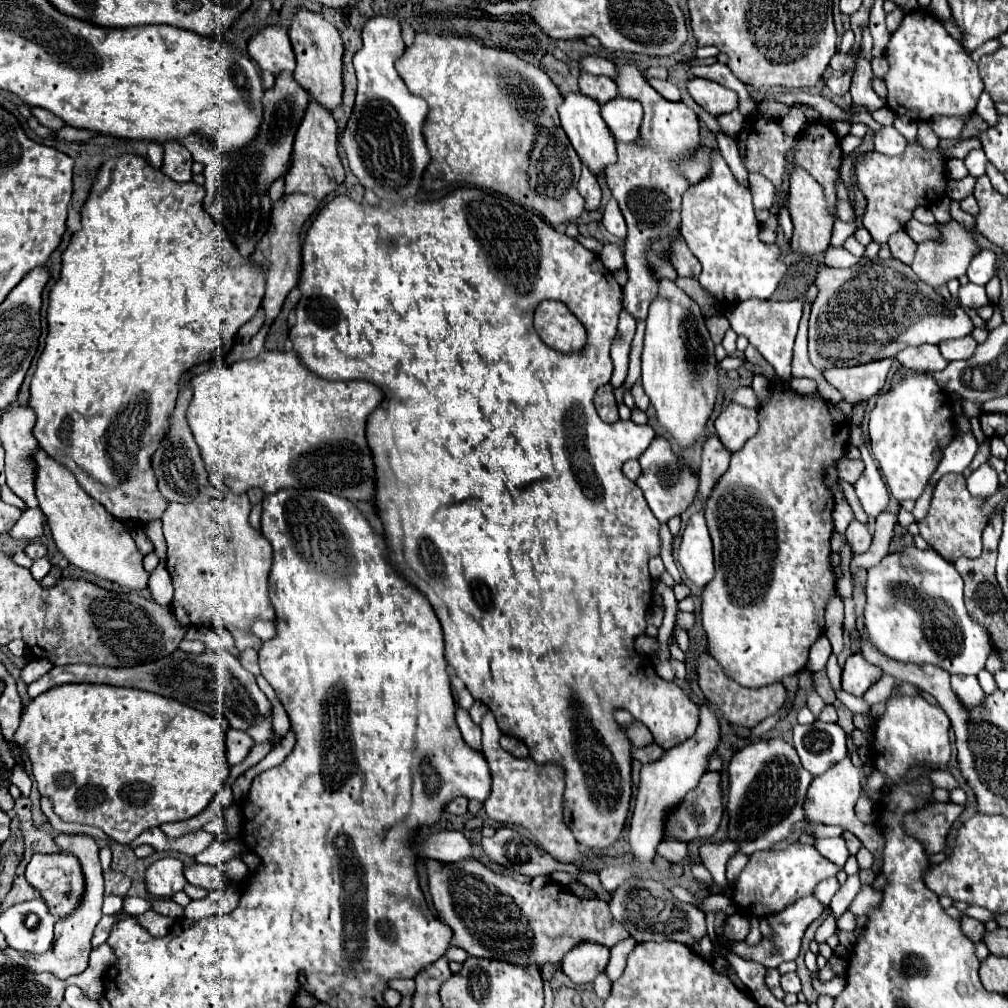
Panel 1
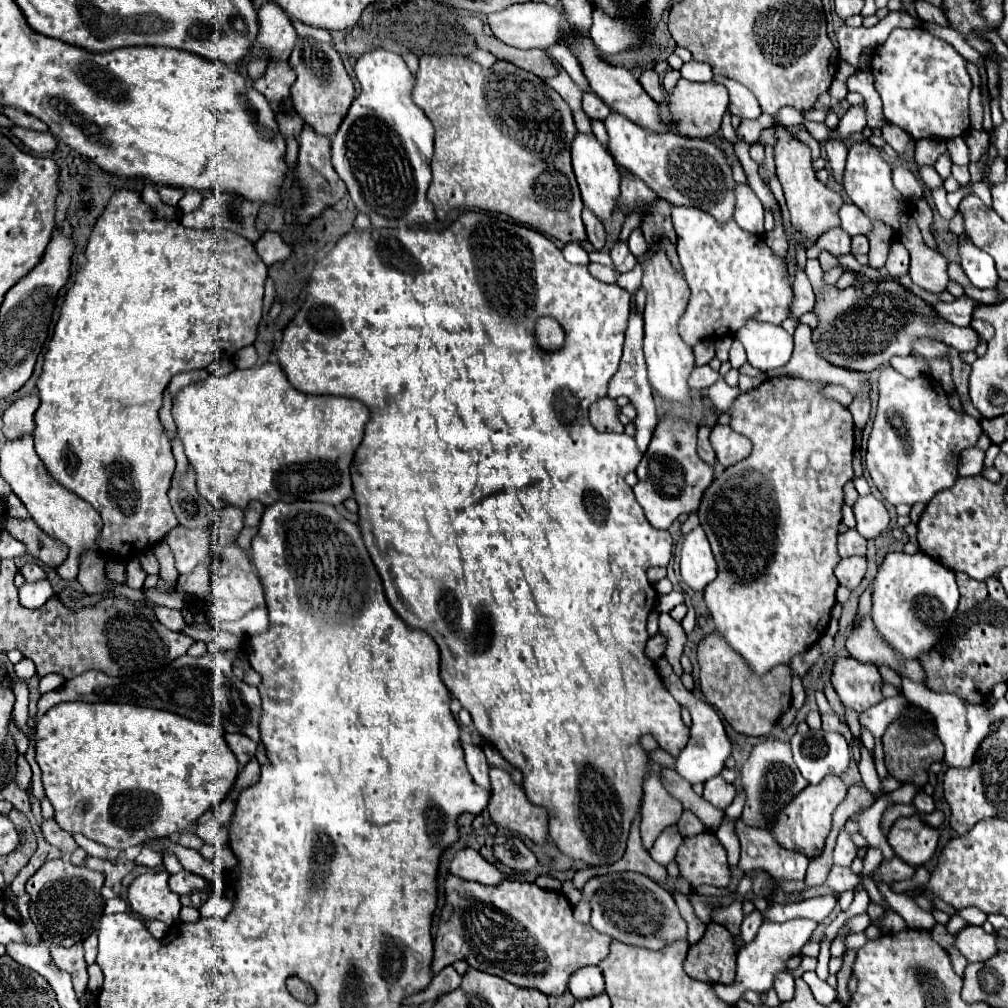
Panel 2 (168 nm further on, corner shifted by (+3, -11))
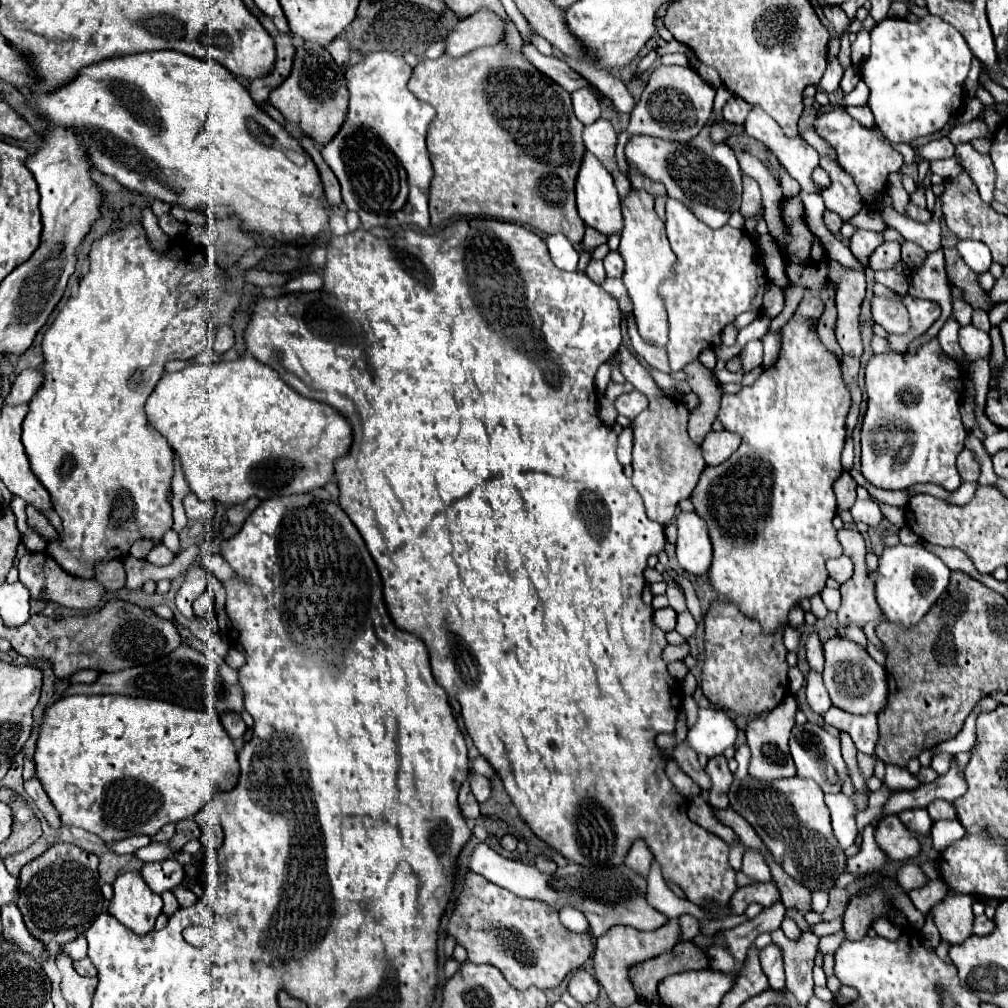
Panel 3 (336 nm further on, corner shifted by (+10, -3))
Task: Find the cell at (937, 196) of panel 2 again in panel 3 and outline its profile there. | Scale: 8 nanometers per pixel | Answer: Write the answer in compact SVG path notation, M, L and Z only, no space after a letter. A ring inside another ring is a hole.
M959 240L957 244L959 254L963 256L963 260L969 264L969 268L973 268L973 272L983 274L989 270L991 266L991 252L983 242L975 242L975 240Z

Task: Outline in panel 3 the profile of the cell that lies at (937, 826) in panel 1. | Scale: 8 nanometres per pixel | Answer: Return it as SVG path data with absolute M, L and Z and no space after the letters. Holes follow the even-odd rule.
M883 816L875 828L875 842L891 860L907 860L919 854L919 842L897 816Z

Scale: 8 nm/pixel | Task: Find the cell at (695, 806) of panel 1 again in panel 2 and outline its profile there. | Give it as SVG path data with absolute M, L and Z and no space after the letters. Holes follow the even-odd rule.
M720 776L712 778L712 780L706 782L706 786L704 786L704 798L706 798L712 806L716 806L716 808L720 808L720 810L724 810L726 806L730 806L730 802L734 800L734 796L736 796L736 788L734 788L732 784L724 782Z

